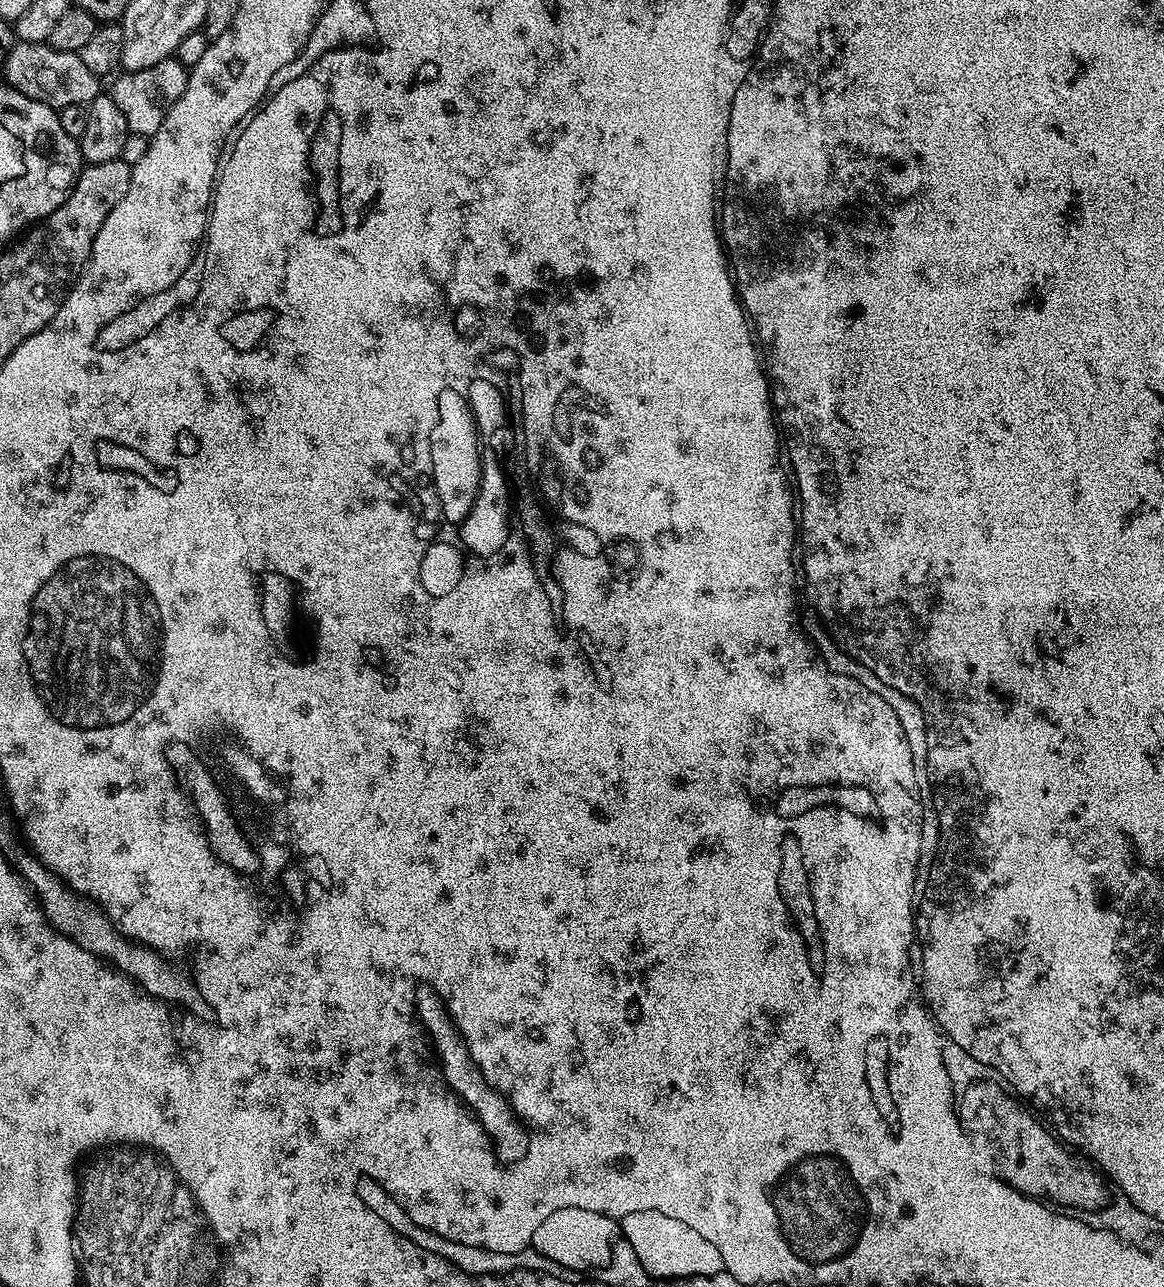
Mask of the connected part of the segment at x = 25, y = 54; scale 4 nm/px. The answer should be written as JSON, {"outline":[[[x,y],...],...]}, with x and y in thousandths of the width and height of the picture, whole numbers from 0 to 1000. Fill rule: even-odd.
{"outline":[[[15,33],[11,37],[7,38],[3,50],[3,61],[8,67],[22,73],[22,76],[36,79],[41,84],[51,85],[64,81],[75,82],[88,71],[87,60],[82,59],[74,48],[70,48],[68,40],[46,39],[40,33]]]}

